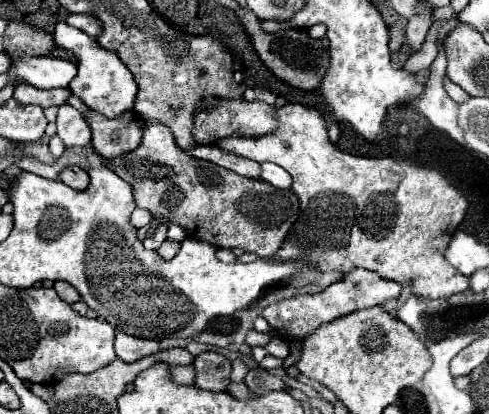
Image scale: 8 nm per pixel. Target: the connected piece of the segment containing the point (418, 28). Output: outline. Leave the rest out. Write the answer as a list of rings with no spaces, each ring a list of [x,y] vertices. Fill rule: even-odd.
[[[423,17],[411,19],[407,23],[407,43],[409,43],[409,47],[411,47],[413,53],[417,53],[421,49],[429,27],[431,27],[431,23],[427,23],[427,19],[423,19]]]

